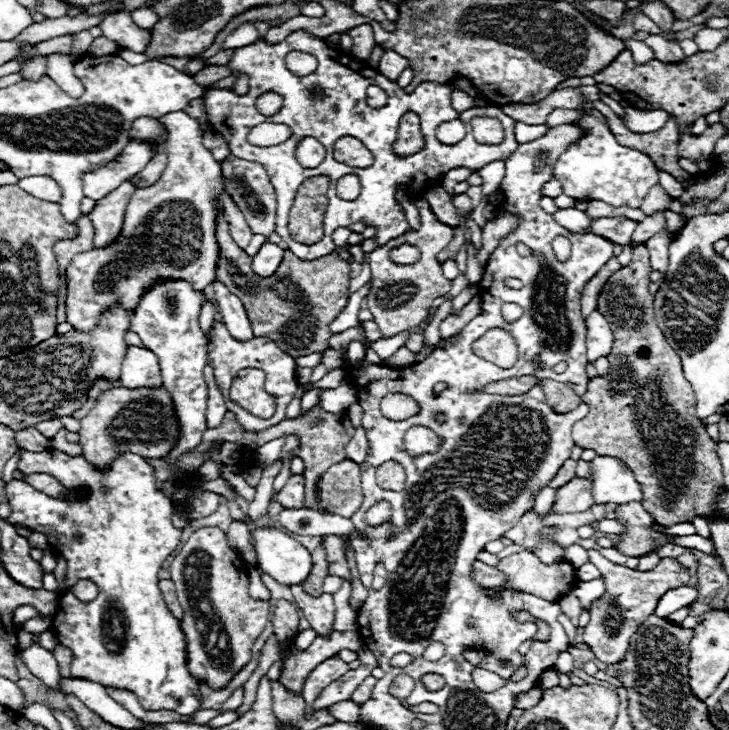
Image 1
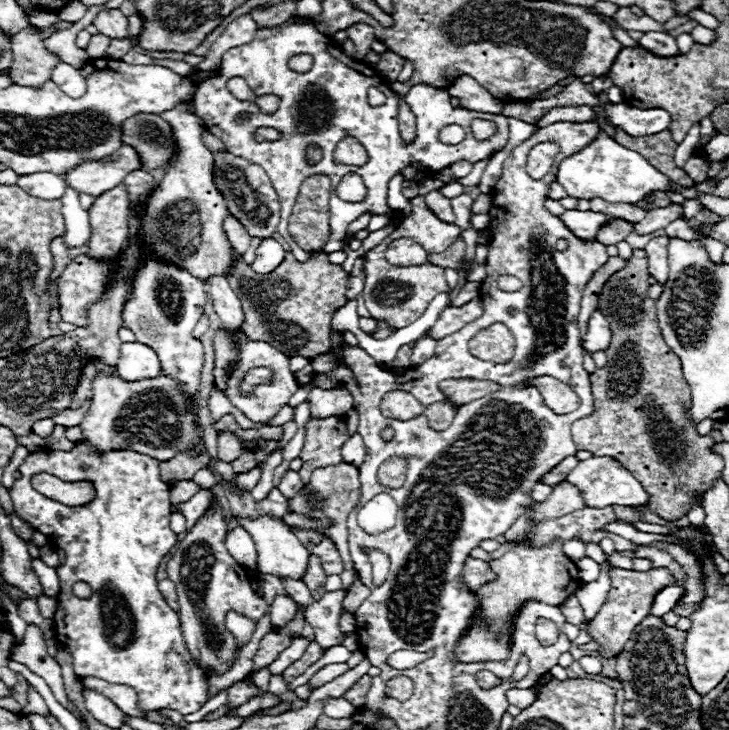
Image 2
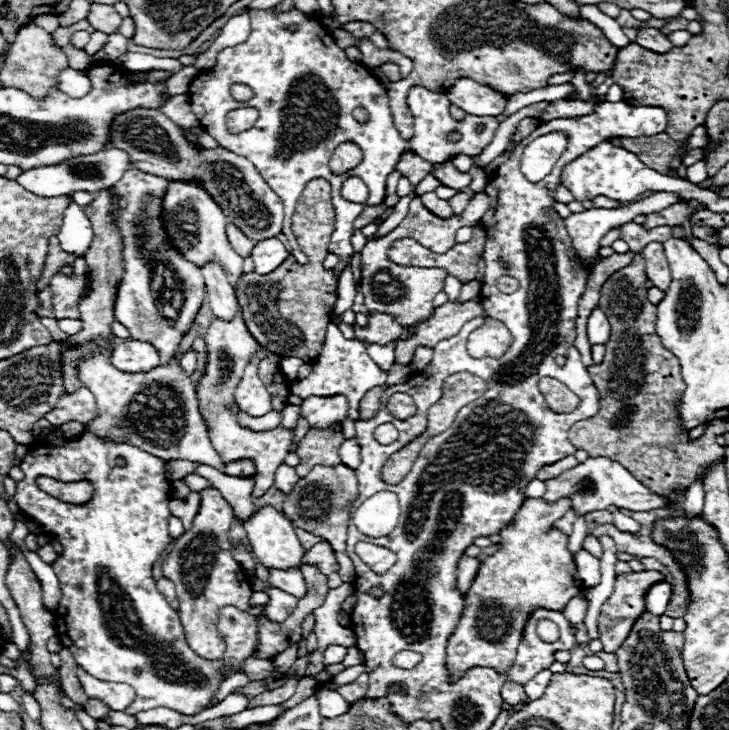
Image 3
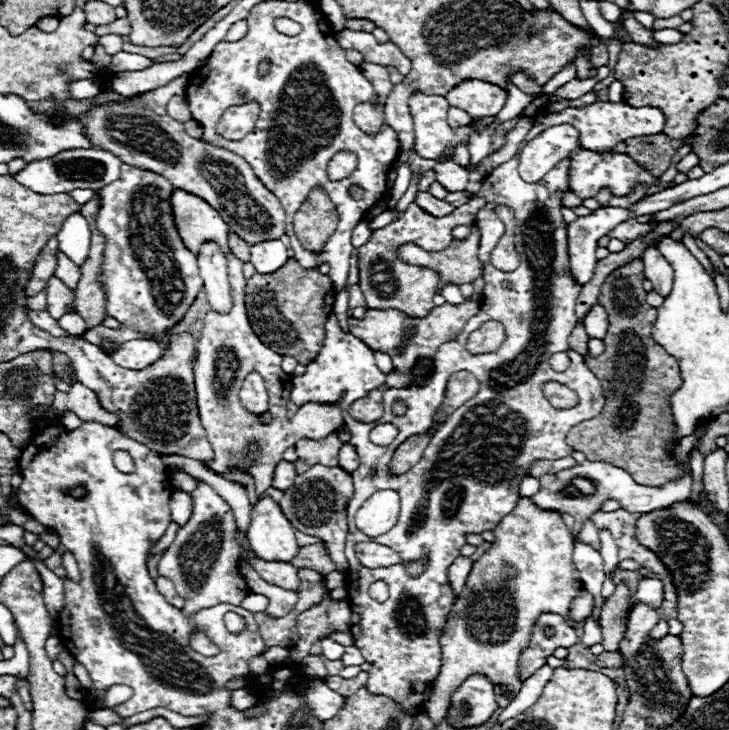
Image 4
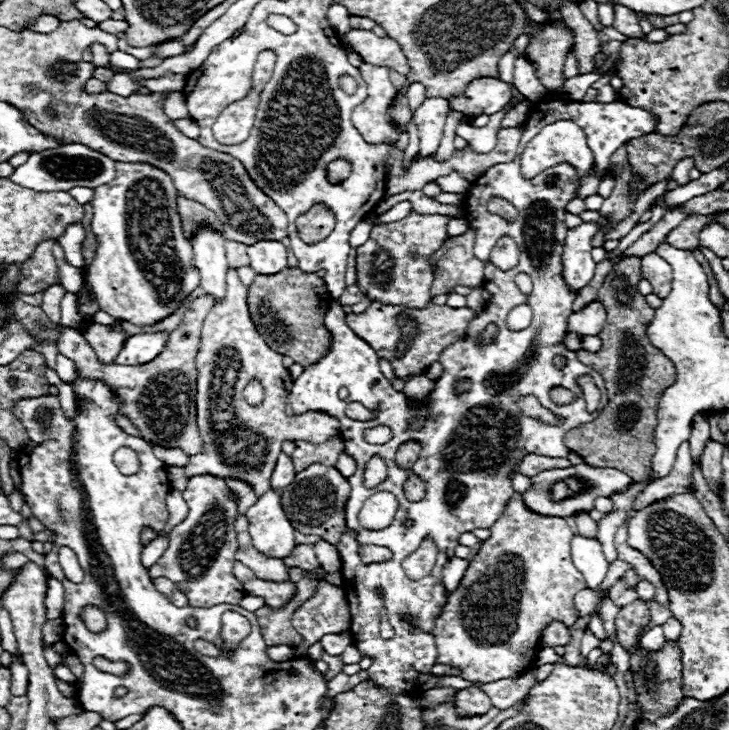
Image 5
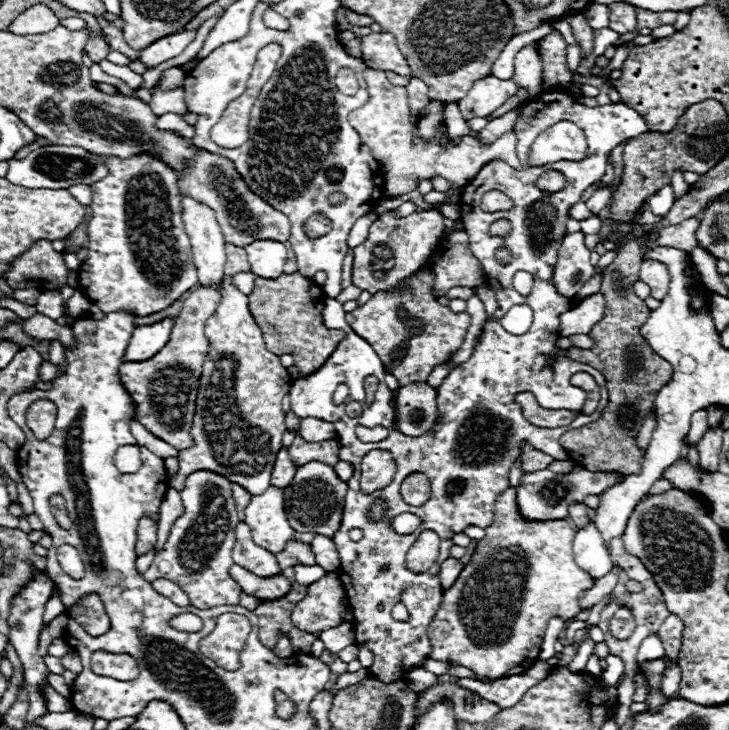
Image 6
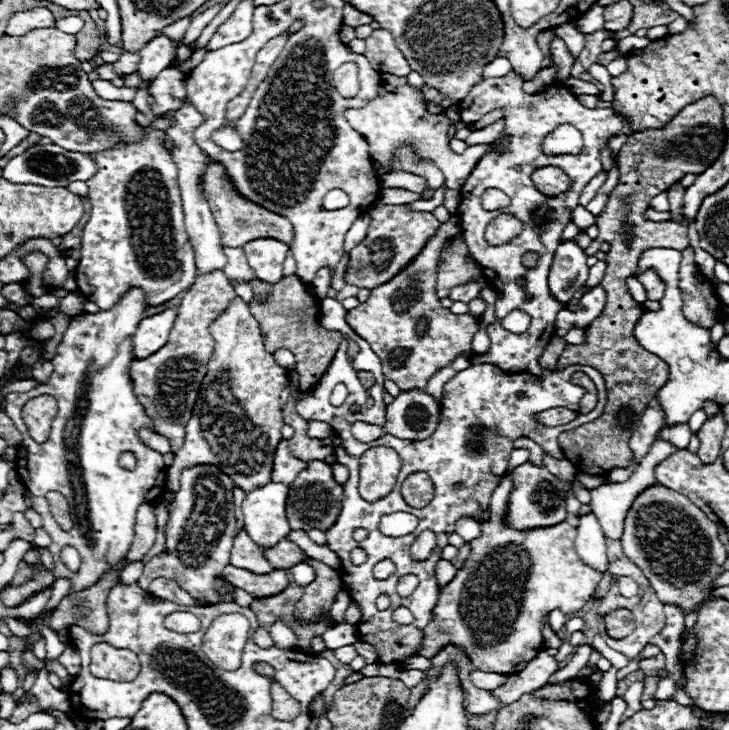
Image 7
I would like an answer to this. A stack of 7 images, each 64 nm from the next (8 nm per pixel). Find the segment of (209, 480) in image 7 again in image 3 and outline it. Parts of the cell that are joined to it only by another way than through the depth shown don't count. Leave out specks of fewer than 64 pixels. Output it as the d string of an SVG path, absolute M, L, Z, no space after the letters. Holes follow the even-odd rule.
M216 488L202 490L202 506L190 530L186 530L180 538L174 540L172 552L166 556L162 564L162 572L176 584L176 594L180 600L180 620L184 626L188 646L206 660L218 660L226 652L226 642L218 634L218 612L222 606L236 606L252 616L264 614L262 606L252 606L252 586L244 568L230 554L230 538L228 530L234 520L234 512L230 504L222 498Z

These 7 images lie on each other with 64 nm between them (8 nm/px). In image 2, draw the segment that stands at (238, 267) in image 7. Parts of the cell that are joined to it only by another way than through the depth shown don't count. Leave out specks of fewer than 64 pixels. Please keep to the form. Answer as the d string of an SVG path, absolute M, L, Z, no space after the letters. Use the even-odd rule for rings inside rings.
M230 212L224 220L224 232L226 232L226 238L230 240L230 244L234 246L236 252L246 252L246 248L250 246L252 236L246 232L246 228Z

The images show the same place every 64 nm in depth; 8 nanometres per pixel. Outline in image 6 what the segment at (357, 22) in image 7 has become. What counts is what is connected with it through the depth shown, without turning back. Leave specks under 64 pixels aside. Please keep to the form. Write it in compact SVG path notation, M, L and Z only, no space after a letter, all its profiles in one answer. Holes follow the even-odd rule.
M346 10L346 20L354 26L372 26L374 20L370 16L364 16L364 14L356 14L356 12L350 12Z

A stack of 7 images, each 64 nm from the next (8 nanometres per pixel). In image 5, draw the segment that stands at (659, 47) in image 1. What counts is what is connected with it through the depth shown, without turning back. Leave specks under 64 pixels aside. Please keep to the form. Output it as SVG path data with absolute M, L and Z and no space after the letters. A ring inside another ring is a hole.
M616 6L616 20L614 20L612 26L628 38L644 38L642 28L638 26L636 12L626 8L626 6Z

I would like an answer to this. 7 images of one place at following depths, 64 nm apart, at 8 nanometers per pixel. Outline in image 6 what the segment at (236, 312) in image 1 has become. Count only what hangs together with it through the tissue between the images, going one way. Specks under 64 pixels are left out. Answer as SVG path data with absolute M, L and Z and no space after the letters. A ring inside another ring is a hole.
M185 196L182 199L183 222L192 244L194 264L202 286L222 286L224 278L224 236L214 218L214 212L205 204Z

